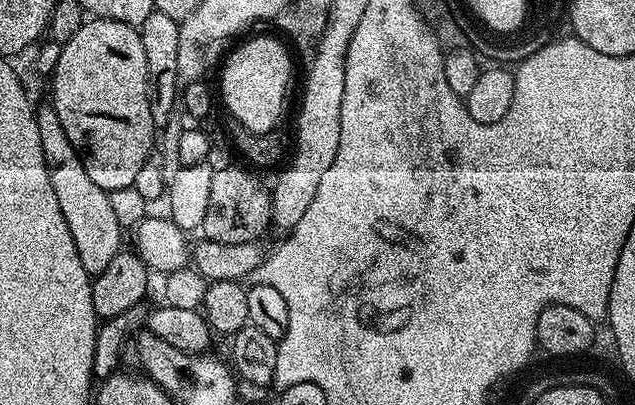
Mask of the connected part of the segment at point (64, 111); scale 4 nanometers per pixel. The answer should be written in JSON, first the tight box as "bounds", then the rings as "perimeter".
{"bounds":[51,19,155,193],"perimeter":[[[86,19],[79,30],[71,34],[66,44],[61,45],[51,81],[51,105],[59,116],[67,138],[80,153],[88,177],[107,193],[133,186],[143,162],[147,162],[155,148],[155,125],[149,105],[147,54],[143,54],[140,31],[134,25],[118,20]]]}

